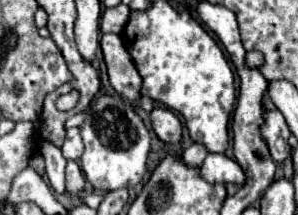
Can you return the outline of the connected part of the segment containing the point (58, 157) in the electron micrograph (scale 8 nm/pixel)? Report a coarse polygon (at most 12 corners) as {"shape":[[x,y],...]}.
{"shape":[[43,142],[39,152],[47,164],[49,186],[65,192],[65,164],[53,142]]}

